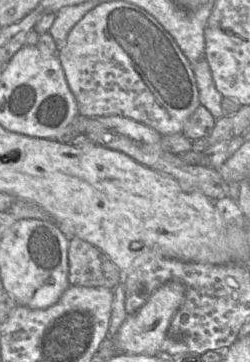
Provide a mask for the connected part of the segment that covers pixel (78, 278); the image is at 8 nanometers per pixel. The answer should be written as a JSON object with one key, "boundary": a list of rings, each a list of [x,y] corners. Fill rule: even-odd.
{"boundary":[[[68,238],[70,285],[114,290],[124,273],[97,247],[79,238]]]}

